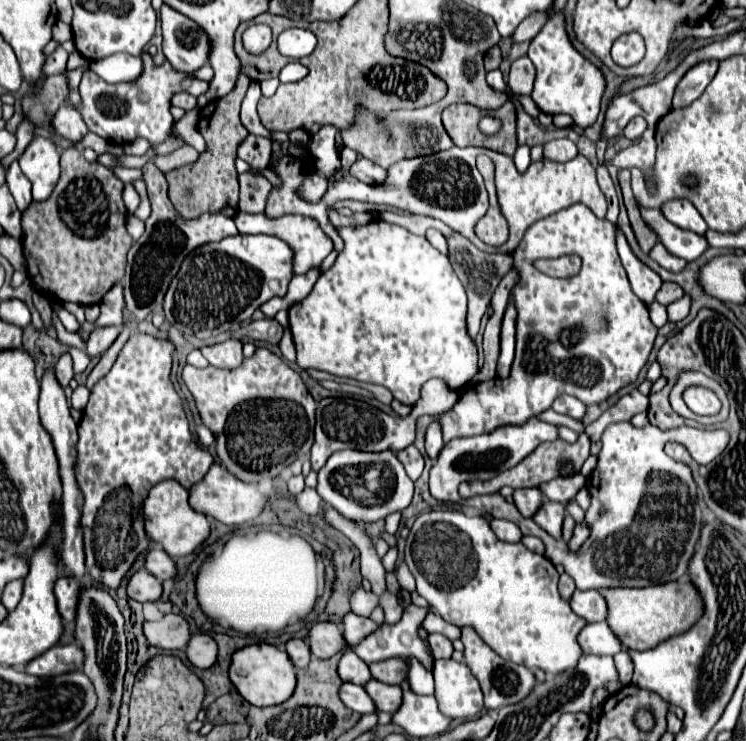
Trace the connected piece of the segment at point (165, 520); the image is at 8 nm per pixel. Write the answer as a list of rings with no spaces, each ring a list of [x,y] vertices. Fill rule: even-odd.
[[[163,480],[155,484],[147,496],[147,504],[143,506],[145,512],[145,524],[147,524],[147,534],[151,536],[153,542],[161,542],[165,552],[171,558],[181,558],[191,554],[197,546],[201,546],[209,534],[211,526],[209,520],[203,512],[197,512],[189,504],[189,490],[179,486],[177,480]]]

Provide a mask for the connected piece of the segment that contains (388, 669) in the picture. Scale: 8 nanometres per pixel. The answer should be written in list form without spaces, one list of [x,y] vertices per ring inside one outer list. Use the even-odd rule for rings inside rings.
[[[389,658],[383,662],[369,664],[369,668],[373,678],[385,684],[401,684],[407,680],[407,674],[409,674],[409,666],[405,658]]]

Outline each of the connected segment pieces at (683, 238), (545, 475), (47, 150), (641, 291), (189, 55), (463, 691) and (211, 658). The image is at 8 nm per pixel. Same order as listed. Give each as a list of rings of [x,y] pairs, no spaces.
[[[641,208],[641,214],[647,220],[647,224],[657,232],[663,246],[667,250],[671,250],[671,254],[681,256],[687,262],[691,262],[691,260],[697,260],[709,248],[709,242],[705,236],[699,236],[695,232],[673,226],[669,220],[665,220],[665,216],[659,210]]]
[[[579,434],[577,442],[575,444],[567,444],[563,440],[555,440],[555,442],[547,442],[547,444],[541,444],[535,452],[531,452],[527,456],[527,460],[519,462],[515,468],[507,470],[507,472],[501,472],[499,476],[487,480],[487,482],[481,482],[481,480],[475,480],[475,482],[463,482],[459,486],[459,494],[463,498],[471,498],[475,494],[491,494],[491,492],[499,492],[503,486],[511,486],[513,490],[515,488],[535,488],[535,486],[541,486],[549,480],[555,480],[561,476],[561,470],[565,464],[571,464],[573,466],[573,472],[577,474],[583,466],[583,462],[589,458],[591,454],[591,440],[587,434]]]
[[[35,136],[19,158],[23,174],[33,184],[33,200],[47,200],[59,182],[59,152],[53,140]]]
[[[617,228],[617,250],[619,250],[621,262],[623,262],[625,270],[627,270],[633,292],[637,294],[639,300],[643,300],[645,304],[651,304],[655,300],[655,292],[659,290],[663,280],[659,278],[659,274],[655,270],[651,270],[647,264],[643,264],[633,254],[633,250],[631,250],[625,234],[621,232],[621,228]]]
[[[167,4],[161,6],[159,14],[163,26],[163,54],[173,68],[191,74],[205,66],[211,54],[211,40],[205,30]]]
[[[435,660],[435,698],[439,710],[451,718],[475,718],[483,710],[483,692],[477,678],[467,664],[449,660]]]
[[[193,634],[189,640],[189,650],[187,658],[193,662],[197,668],[211,668],[217,662],[217,642],[209,634]]]

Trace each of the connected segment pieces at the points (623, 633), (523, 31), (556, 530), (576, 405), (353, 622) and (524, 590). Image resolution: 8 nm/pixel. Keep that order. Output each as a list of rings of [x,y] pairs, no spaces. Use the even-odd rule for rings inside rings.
[[[675,580],[675,582],[649,586],[649,588],[607,588],[603,596],[609,606],[607,622],[611,624],[611,630],[623,640],[625,648],[635,648],[635,650],[655,648],[657,644],[687,632],[691,624],[695,624],[703,616],[703,604],[705,604],[697,586],[691,580]]]
[[[535,14],[535,16],[531,16],[529,20],[523,20],[519,26],[517,26],[517,30],[513,32],[513,42],[529,42],[537,32],[539,32],[539,28],[545,24],[545,16],[543,14]]]
[[[549,502],[543,504],[543,508],[539,508],[539,512],[533,516],[535,524],[541,526],[547,534],[551,534],[553,538],[561,538],[561,526],[563,526],[563,516],[565,516],[565,506],[559,502]]]
[[[559,396],[553,402],[553,410],[559,414],[573,416],[573,418],[583,418],[587,414],[587,406],[583,402],[579,402],[577,398],[571,398],[571,396]]]
[[[349,612],[343,620],[343,636],[345,636],[345,642],[349,646],[357,646],[365,636],[373,634],[375,630],[379,630],[381,624],[373,622],[371,618],[363,618],[363,616],[357,616],[353,612]]]
[[[463,510],[421,514],[409,530],[405,562],[417,580],[417,592],[431,604],[431,608],[443,620],[459,628],[471,626],[501,658],[547,674],[561,674],[577,668],[577,662],[583,656],[577,636],[587,626],[587,620],[577,616],[571,610],[569,600],[559,594],[559,572],[549,558],[527,550],[521,542],[509,544],[499,540],[491,530],[489,518],[467,516]]]

